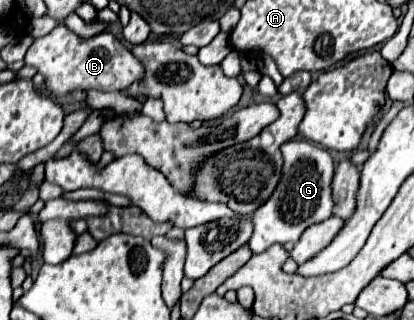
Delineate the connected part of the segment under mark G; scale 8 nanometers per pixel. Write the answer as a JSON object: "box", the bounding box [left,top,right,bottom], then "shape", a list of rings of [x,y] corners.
{"box":[248,141,334,255],"shape":[[[288,141],[282,145],[284,173],[274,195],[254,211],[254,235],[248,243],[252,255],[266,251],[274,243],[296,243],[298,237],[310,225],[332,217],[332,197],[330,197],[330,177],[334,175],[334,161],[326,149],[318,149],[308,141]]]}

